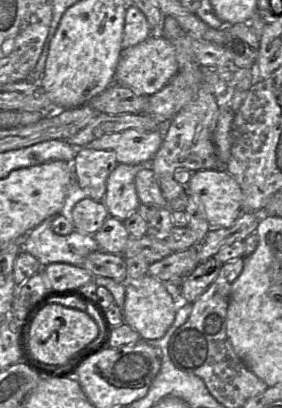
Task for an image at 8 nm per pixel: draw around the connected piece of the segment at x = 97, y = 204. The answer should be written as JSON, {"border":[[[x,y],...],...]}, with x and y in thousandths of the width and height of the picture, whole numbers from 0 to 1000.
{"border":[[[280,480],[252,517],[266,564],[312,574],[344,569],[387,529],[365,490],[333,490],[305,480]]]}

